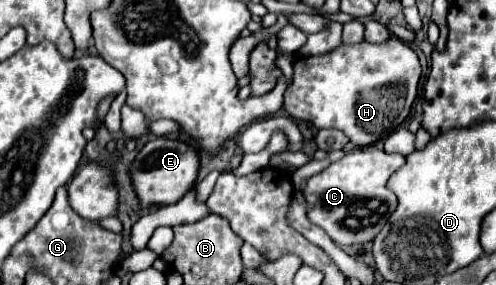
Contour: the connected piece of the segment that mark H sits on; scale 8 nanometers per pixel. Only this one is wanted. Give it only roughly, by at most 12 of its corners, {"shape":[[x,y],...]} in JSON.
{"shape":[[398,37],[294,61],[284,109],[354,145],[410,115],[420,61]]}

